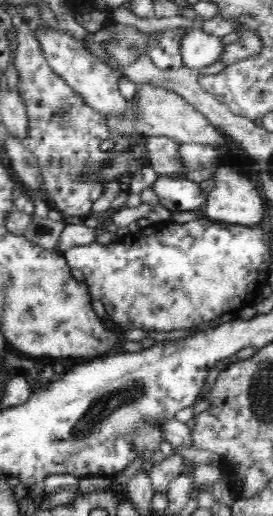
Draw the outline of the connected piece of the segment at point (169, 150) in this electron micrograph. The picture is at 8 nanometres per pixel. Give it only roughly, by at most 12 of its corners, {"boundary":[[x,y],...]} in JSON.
{"boundary":[[147,136],[149,165],[160,175],[186,172],[180,143],[164,136]]}

